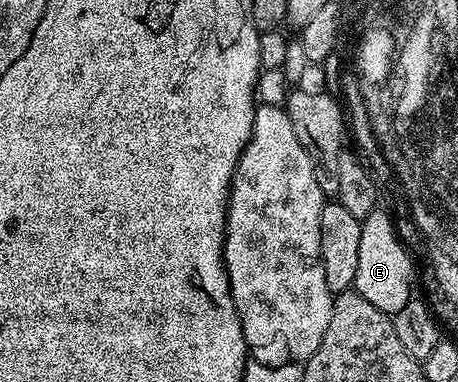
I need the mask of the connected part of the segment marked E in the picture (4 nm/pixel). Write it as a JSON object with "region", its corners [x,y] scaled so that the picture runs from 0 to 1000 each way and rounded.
{"region":[[[819,550],[803,560],[786,602],[786,675],[777,694],[771,762],[786,767],[832,817],[858,822],[882,812],[882,801],[906,772],[902,688],[906,683],[871,618],[854,558]]]}

